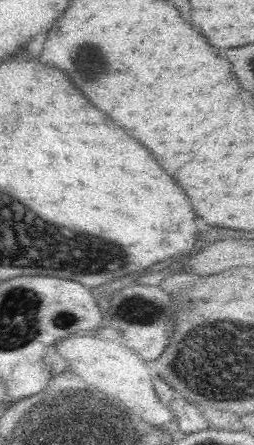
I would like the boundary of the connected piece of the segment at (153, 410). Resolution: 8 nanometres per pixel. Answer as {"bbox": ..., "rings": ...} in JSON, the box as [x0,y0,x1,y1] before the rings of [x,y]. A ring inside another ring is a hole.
{"bbox":[57,334,173,426],"rings":[[[81,334],[63,340],[63,344],[57,346],[57,352],[63,358],[63,362],[69,364],[69,369],[81,376],[83,382],[95,386],[99,392],[109,394],[111,398],[121,400],[127,408],[137,412],[145,422],[153,426],[163,426],[173,420],[171,408],[165,407],[153,388],[153,376],[147,364],[145,362],[141,364],[141,358],[129,348],[125,348],[121,342],[109,342]]]}

